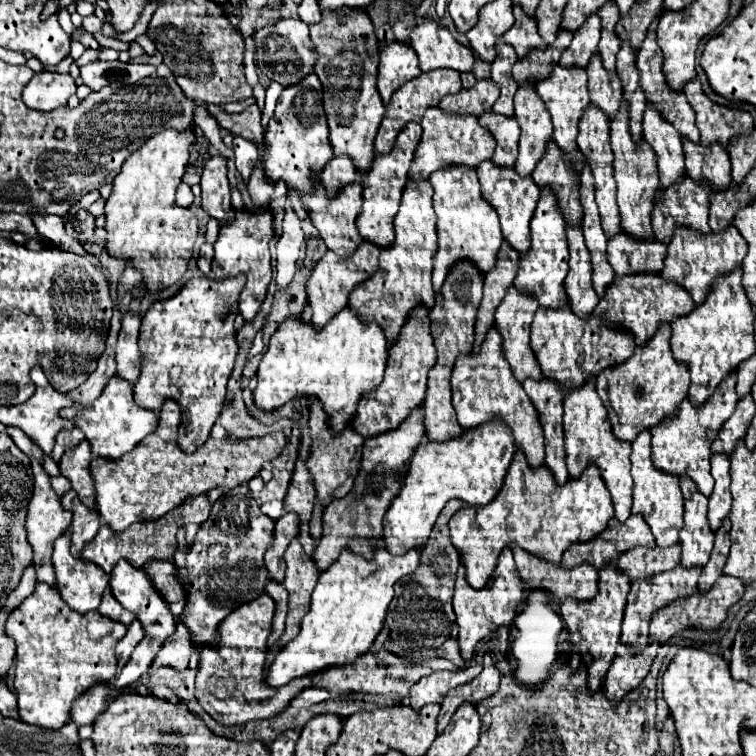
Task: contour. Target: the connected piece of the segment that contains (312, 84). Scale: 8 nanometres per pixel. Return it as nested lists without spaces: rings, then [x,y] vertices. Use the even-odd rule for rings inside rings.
[[[310,74],[300,84],[282,90],[276,110],[268,122],[264,142],[266,150],[262,154],[262,168],[266,170],[266,180],[270,184],[284,182],[290,190],[304,194],[314,190],[314,178],[320,178],[322,166],[334,158],[322,106],[322,86],[316,74]],[[310,174],[314,174],[314,178],[310,178]]]

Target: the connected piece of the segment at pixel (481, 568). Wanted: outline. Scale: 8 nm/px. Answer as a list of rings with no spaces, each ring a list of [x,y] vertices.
[[[518,452],[508,468],[504,486],[488,506],[466,506],[450,518],[450,540],[466,568],[466,580],[476,590],[482,590],[498,564],[498,554],[504,548],[518,544],[536,558],[560,564],[562,554],[572,544],[598,538],[612,516],[614,508],[610,492],[596,466],[586,468],[578,480],[568,480],[564,486],[558,486],[546,466],[532,470],[526,458]]]

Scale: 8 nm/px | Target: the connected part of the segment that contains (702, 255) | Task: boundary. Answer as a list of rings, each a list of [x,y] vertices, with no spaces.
[[[728,226],[720,234],[708,234],[708,236],[698,234],[690,228],[678,228],[668,246],[668,256],[662,274],[666,274],[666,278],[674,278],[674,282],[682,282],[682,286],[690,290],[694,304],[698,304],[702,302],[702,298],[706,298],[710,282],[714,282],[718,274],[730,274],[734,266],[742,266],[744,256],[746,256],[746,240],[742,240],[742,236],[734,226]]]

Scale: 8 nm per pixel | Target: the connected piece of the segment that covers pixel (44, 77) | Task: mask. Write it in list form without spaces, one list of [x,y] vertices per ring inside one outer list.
[[[42,72],[34,74],[32,80],[22,90],[22,100],[32,110],[50,112],[66,106],[68,98],[76,94],[76,84],[70,74]]]

